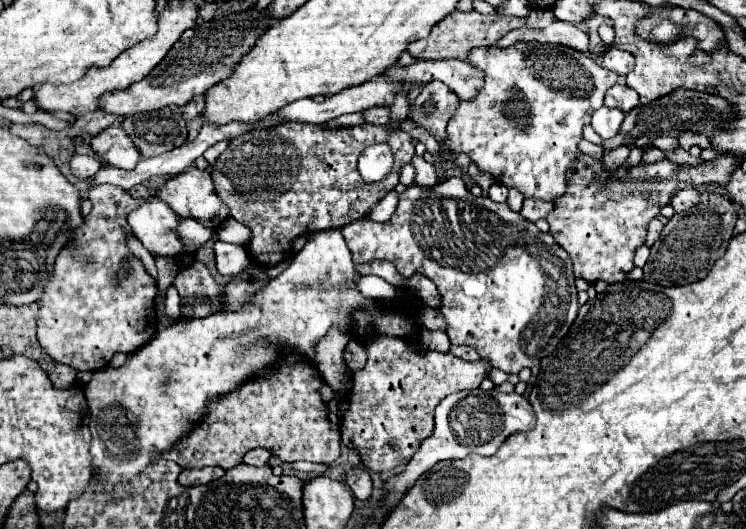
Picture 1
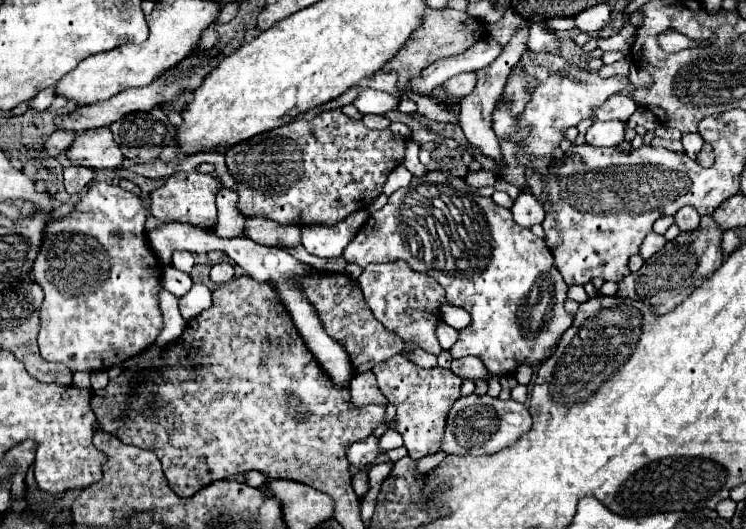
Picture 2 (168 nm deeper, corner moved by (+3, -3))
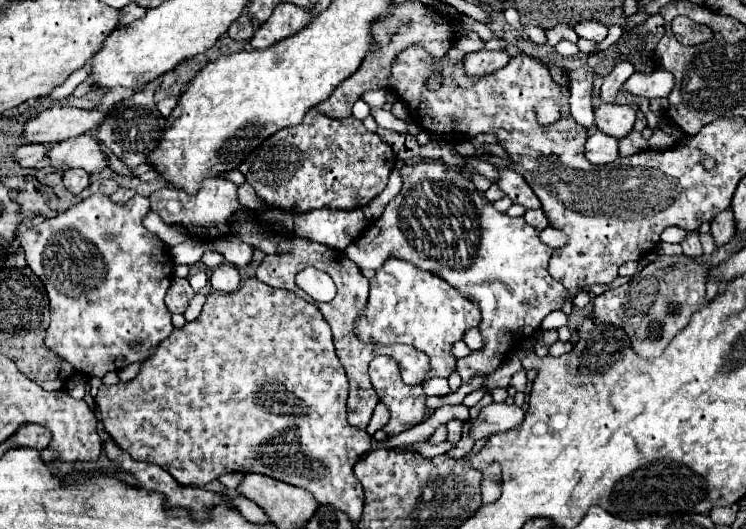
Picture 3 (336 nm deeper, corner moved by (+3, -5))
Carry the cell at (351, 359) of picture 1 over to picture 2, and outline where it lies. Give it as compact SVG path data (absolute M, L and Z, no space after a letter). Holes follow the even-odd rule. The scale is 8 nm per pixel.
M371 370L355 374L349 390L351 390L351 400L357 406L365 406L365 404L383 404L385 406L387 404L387 400L377 390L377 384L375 384L375 378L373 378Z

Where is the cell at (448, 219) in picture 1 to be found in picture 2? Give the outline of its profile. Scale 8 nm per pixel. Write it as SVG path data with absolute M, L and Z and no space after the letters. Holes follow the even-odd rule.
M431 170L425 178L413 178L407 188L393 192L389 202L367 218L345 248L343 258L361 268L371 262L403 260L413 270L437 280L447 292L447 302L471 314L471 324L459 330L459 340L449 350L451 356L477 356L497 376L513 374L521 364L541 364L549 358L561 334L573 324L573 316L565 310L569 286L561 278L545 240L537 238L529 228L517 226L509 208L479 196L463 178L449 176L443 170Z

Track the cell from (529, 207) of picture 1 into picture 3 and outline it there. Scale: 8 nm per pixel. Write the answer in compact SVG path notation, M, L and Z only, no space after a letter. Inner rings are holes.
M527 210L523 218L525 218L527 224L531 224L537 230L545 230L549 226L549 220L547 220L547 216L545 216L543 210Z

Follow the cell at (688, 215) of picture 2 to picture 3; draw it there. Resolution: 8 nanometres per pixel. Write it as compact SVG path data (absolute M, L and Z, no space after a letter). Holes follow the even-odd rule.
M697 232L687 234L687 238L681 242L681 246L683 246L683 254L689 256L689 258L699 258L703 254L703 248L701 248Z

